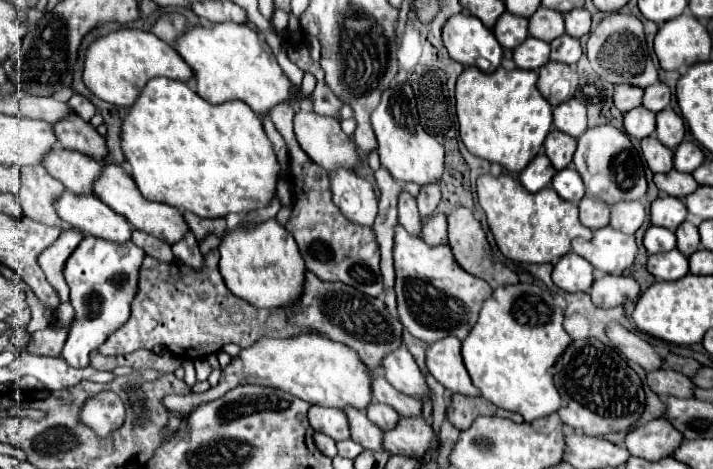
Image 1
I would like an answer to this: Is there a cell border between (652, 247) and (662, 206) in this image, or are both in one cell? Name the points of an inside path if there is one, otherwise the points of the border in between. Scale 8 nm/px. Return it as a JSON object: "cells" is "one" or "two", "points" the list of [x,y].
{"cells":"two","points":[[651,225],[664,227],[666,230],[674,232]]}

